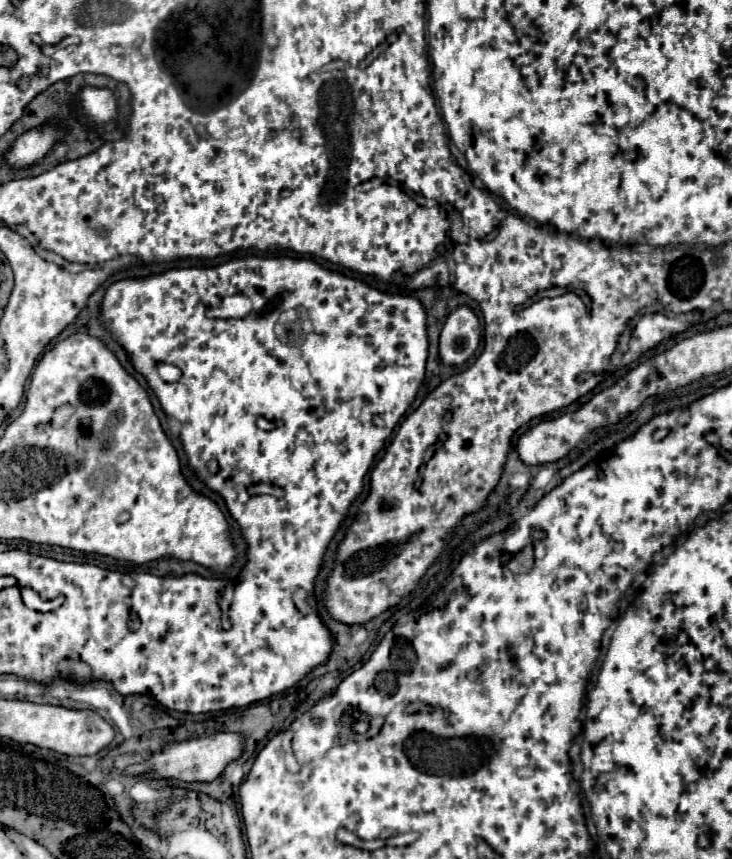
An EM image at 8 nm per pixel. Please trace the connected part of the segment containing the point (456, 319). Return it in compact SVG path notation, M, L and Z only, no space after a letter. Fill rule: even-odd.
M459 306L453 310L441 330L439 358L447 366L465 364L477 350L481 340L481 326L471 308Z

